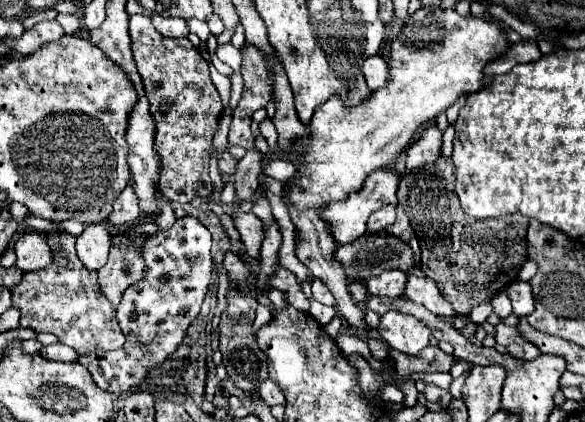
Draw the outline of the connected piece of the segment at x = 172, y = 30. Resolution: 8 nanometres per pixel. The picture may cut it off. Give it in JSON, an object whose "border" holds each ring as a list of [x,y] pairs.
{"border":[[[153,16],[151,22],[153,22],[153,26],[157,28],[157,32],[163,34],[163,36],[179,38],[179,36],[187,36],[187,34],[189,34],[187,22],[185,22],[183,18],[163,18],[163,16]]]}

